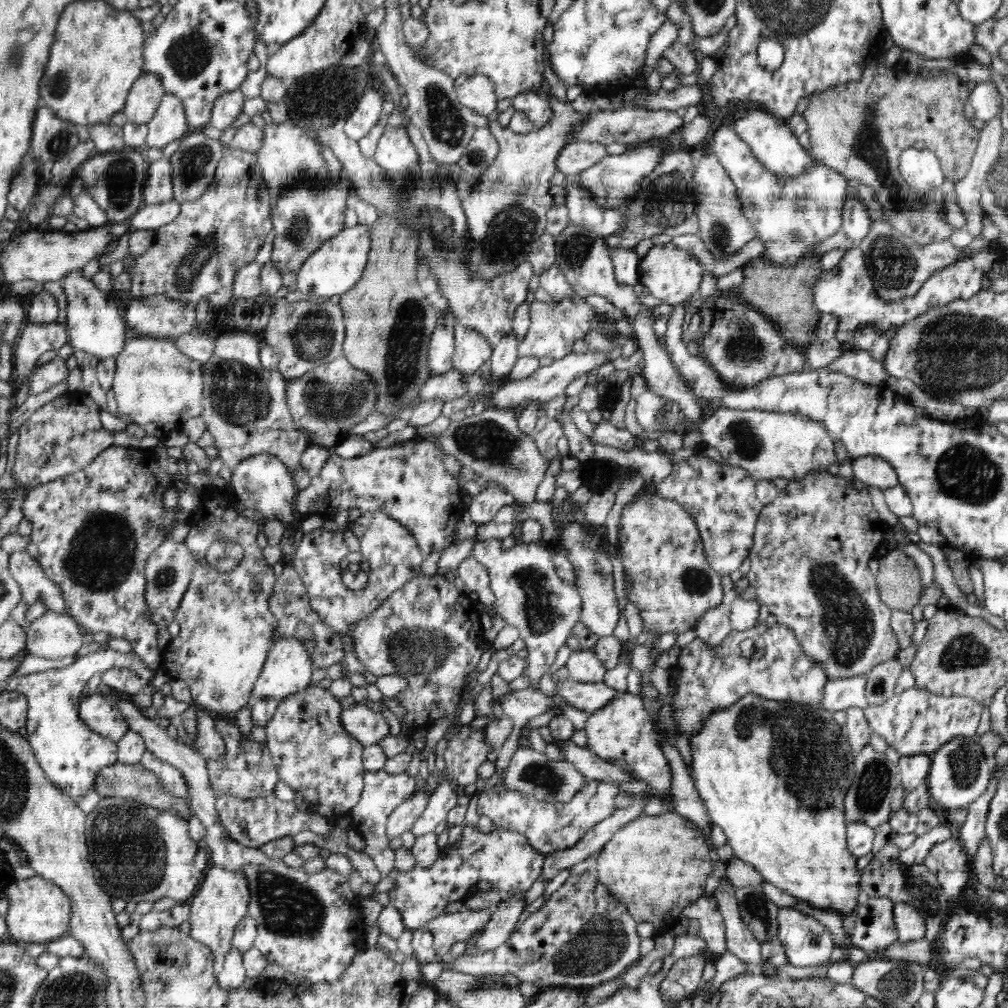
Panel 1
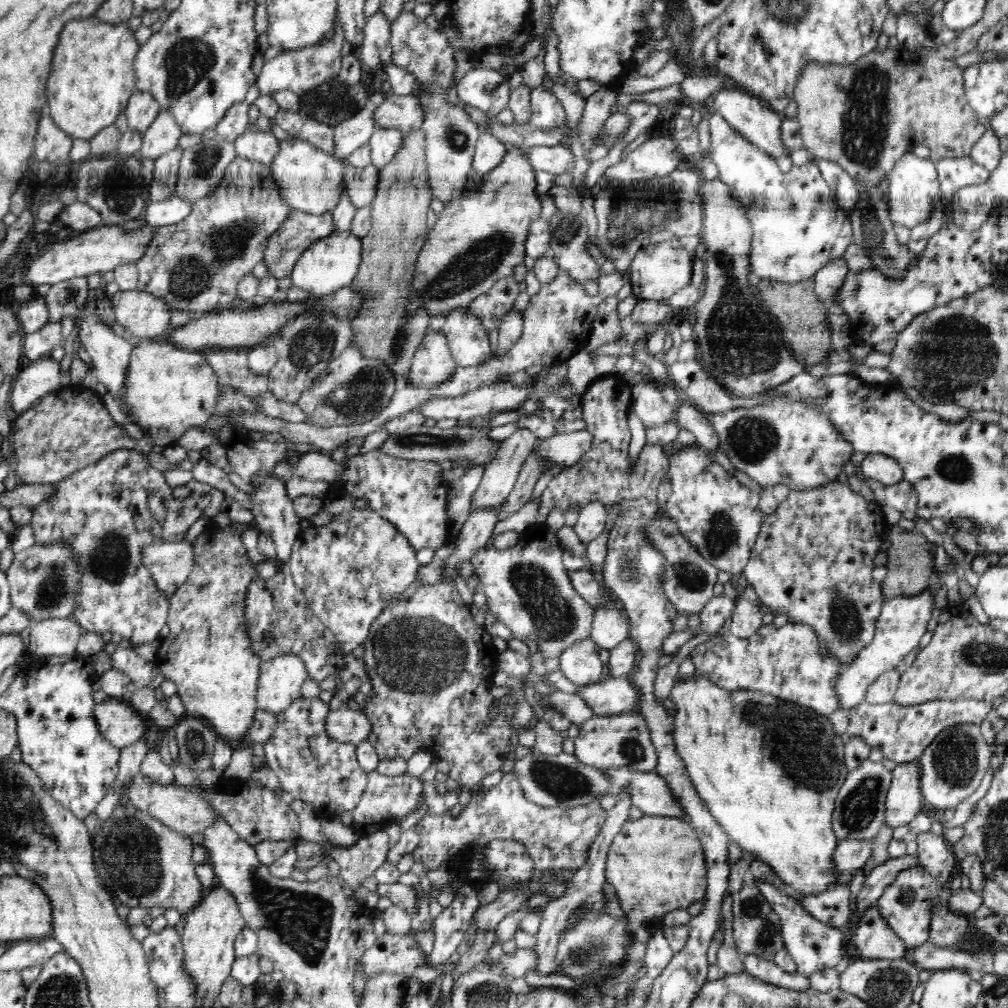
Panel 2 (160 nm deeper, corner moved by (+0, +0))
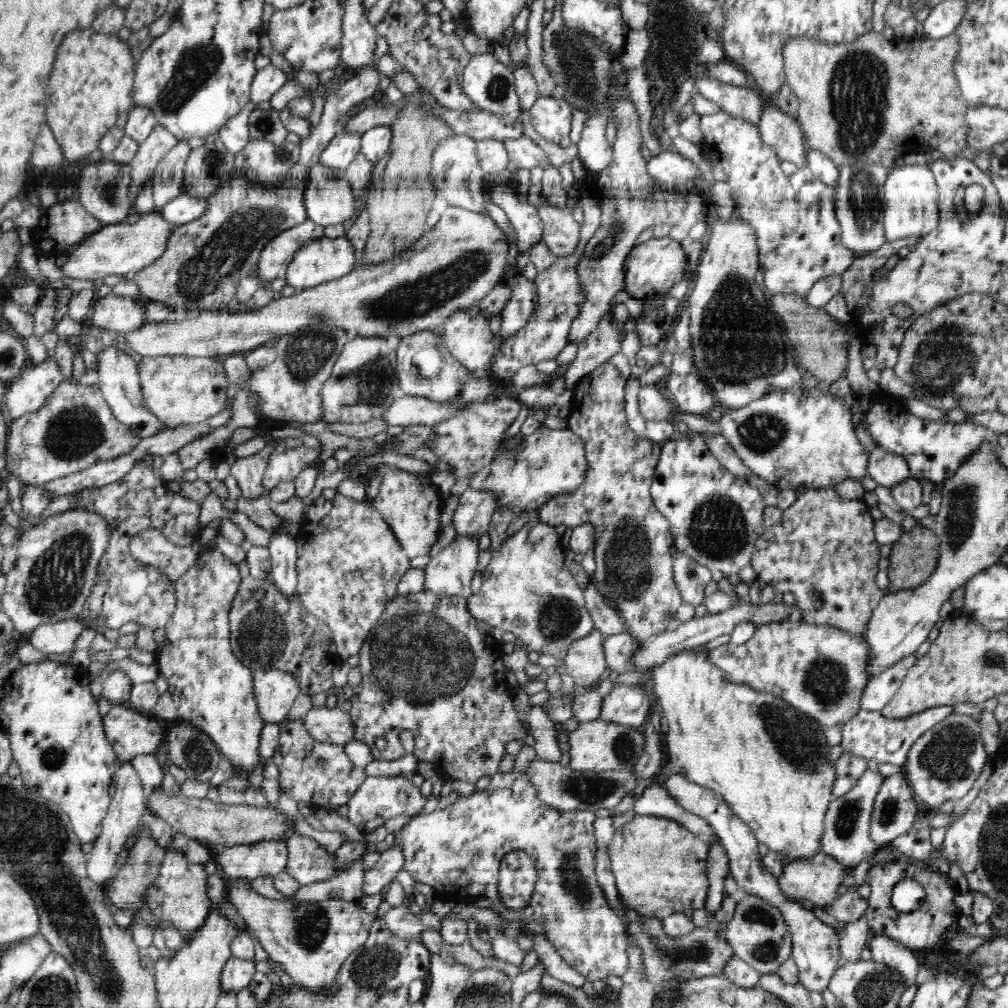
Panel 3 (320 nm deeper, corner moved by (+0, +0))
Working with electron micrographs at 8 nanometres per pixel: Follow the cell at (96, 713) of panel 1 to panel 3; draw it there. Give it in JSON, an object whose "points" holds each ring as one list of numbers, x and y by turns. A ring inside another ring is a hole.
{"points":[[127,704,113,705,102,717,109,744,122,761,138,754,154,754,162,744,162,721,144,713,142,716]]}

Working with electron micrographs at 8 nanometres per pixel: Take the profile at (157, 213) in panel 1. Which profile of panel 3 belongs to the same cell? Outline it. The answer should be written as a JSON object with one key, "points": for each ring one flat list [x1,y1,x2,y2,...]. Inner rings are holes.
{"points":[[181,192,174,200,156,211,159,210,164,220,176,226,182,226,204,214,206,199,199,199]]}

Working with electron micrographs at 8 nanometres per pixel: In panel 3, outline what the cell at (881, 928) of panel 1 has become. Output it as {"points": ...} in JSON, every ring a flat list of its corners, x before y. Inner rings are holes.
{"points":[[874,931,871,935,868,948,872,951,872,961,889,966,899,972,905,980,905,988,910,988,922,966,919,953,905,948,894,939,883,934,877,934]]}

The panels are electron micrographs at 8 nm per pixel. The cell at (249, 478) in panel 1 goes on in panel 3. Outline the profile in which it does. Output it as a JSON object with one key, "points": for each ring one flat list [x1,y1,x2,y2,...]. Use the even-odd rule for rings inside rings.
{"points":[[276,530,270,537,268,545,271,558,271,570,268,579,286,596,295,596,297,577,297,541,285,530]]}

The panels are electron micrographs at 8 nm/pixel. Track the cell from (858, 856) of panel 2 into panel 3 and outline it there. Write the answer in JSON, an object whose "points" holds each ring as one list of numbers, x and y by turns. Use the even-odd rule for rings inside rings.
{"points":[[818,853,814,858,800,858,783,866,782,874,778,876,778,885,784,896,794,902,808,900,814,905,829,904,838,896,838,889,844,885,844,878,848,876,848,867,838,863,838,860,826,853]]}

